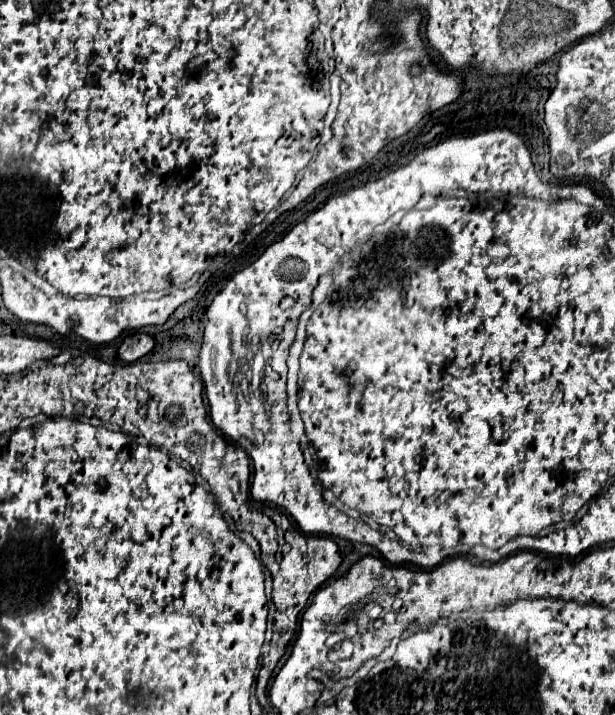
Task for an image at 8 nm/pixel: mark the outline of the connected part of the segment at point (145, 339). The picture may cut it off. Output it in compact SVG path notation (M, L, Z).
M143 332L129 334L123 338L123 342L119 346L119 358L123 362L135 362L141 356L145 356L153 346L155 346L155 342L149 334L143 334Z

